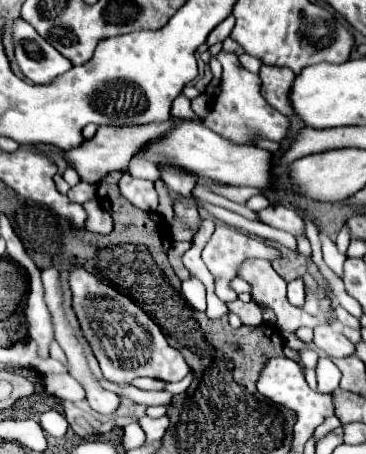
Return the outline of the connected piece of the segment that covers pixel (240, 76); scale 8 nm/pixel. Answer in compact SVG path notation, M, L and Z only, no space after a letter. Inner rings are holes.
M220 52L216 56L224 68L222 74L222 84L220 84L220 94L214 98L208 116L202 120L206 128L212 132L220 134L222 138L234 142L234 144L254 144L258 138L260 140L274 140L282 142L288 136L290 130L290 118L274 110L264 96L260 94L260 76L248 72L246 68L240 66L238 56Z

